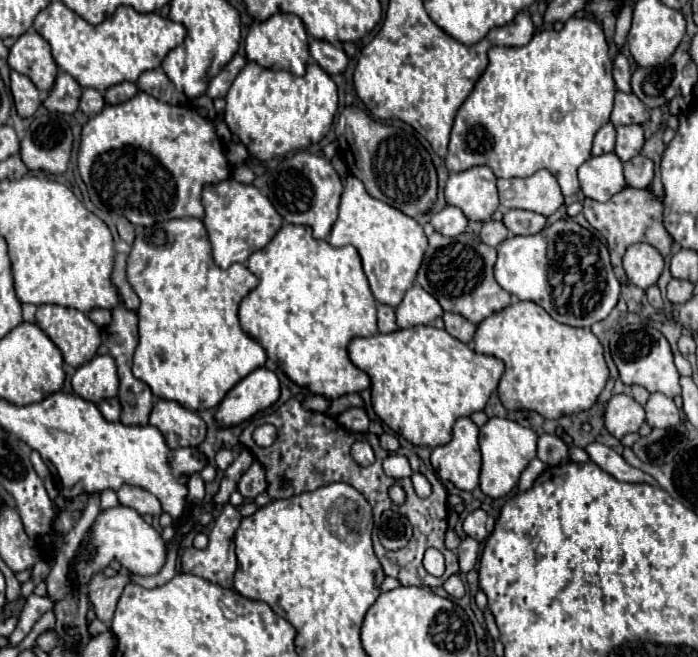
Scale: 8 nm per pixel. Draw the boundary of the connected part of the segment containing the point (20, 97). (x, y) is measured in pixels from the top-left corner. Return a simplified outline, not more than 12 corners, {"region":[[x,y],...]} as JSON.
{"region":[[12,71],[10,89],[20,117],[40,107],[40,91],[22,73]]}

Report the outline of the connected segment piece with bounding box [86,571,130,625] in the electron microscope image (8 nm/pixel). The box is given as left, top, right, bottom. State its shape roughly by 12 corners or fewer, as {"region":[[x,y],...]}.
{"region":[[94,573],[86,591],[96,619],[110,625],[128,573]]}

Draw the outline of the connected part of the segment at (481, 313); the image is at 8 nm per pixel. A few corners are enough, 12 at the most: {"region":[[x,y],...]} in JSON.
{"region":[[470,233],[428,237],[416,281],[478,325],[512,303],[496,249]]}

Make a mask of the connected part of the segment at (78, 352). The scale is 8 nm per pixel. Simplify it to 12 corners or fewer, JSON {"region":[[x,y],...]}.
{"region":[[40,305],[36,323],[72,367],[100,347],[100,327],[78,309]]}

